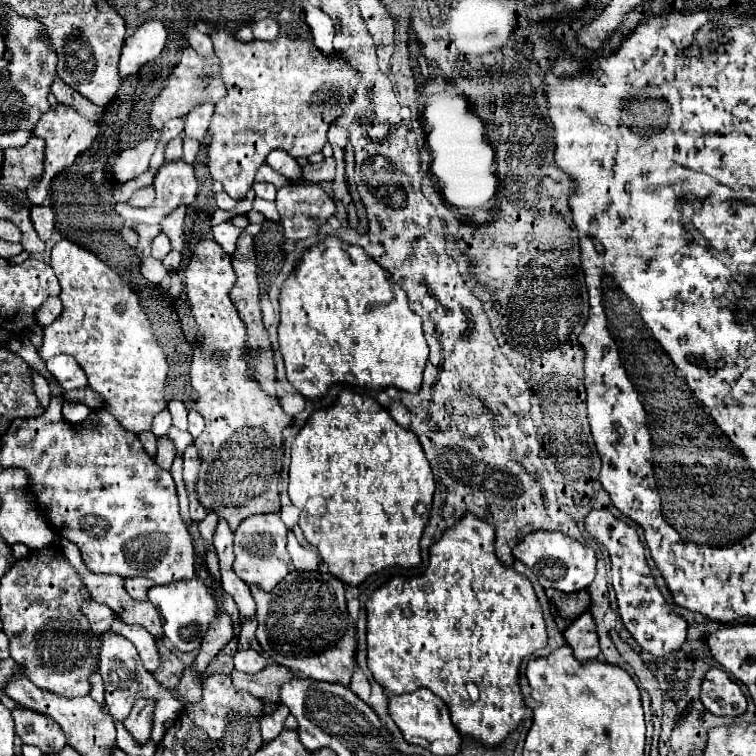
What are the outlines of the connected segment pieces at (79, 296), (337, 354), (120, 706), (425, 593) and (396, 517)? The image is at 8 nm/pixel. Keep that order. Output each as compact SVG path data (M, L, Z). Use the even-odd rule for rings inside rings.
M61 240L53 246L51 250L51 268L55 270L59 284L61 284L61 302L63 302L63 312L61 316L43 328L43 342L39 348L39 356L43 360L49 360L59 354L73 356L79 366L85 370L89 378L89 388L95 390L105 404L105 410L111 412L119 424L135 434L143 430L151 430L153 416L161 412L167 402L163 398L163 388L165 388L165 378L167 378L167 358L157 344L151 324L147 320L147 314L143 312L137 294L105 264L101 262L95 254L87 252L85 248Z
M325 236L319 244L311 246L299 266L283 282L281 294L281 322L279 322L279 348L285 358L287 380L305 396L321 398L333 382L349 382L361 388L383 390L395 386L399 390L417 392L423 378L423 368L429 348L421 330L421 318L411 312L407 292L393 288L389 272L373 260L361 246L345 244L335 236Z
M105 632L103 634L103 646L101 646L101 662L99 662L99 674L105 684L105 710L115 718L115 720L125 720L129 716L129 710L133 702L139 698L151 698L156 702L152 731L150 739L158 744L165 732L165 722L177 720L182 711L182 704L177 700L170 689L155 680L151 672L145 670L139 652L127 638L115 634L115 632Z
M465 512L465 516L457 524L447 528L443 532L443 536L431 544L431 548L429 548L429 566L421 576L413 576L413 578L399 576L399 578L387 582L385 586L377 588L365 602L365 610L367 610L367 664L369 664L369 670L373 672L375 680L393 694L413 692L413 690L417 690L421 686L431 688L449 706L453 724L459 728L461 734L469 734L469 736L481 740L483 744L491 744L491 746L505 740L505 736L519 726L521 718L527 712L525 702L523 702L523 694L521 694L521 688L519 688L519 666L521 666L523 658L537 652L539 648L547 646L547 632L545 632L545 626L543 626L541 606L537 602L537 596L535 596L535 590L533 590L531 582L523 574L515 572L511 566L505 566L503 562L499 562L499 558L495 556L495 546L493 544L495 544L495 526L483 522L481 518L475 518L475 514L471 514L471 512ZM467 682L477 684L477 688L481 692L477 702L473 702L469 698L469 694L465 690Z
M343 388L337 396L337 400L327 406L327 408L319 408L311 414L311 418L307 418L307 424L299 430L299 434L295 436L293 440L293 446L291 446L291 466L289 466L289 498L291 502L301 508L301 518L299 518L299 528L303 530L305 538L309 540L309 544L317 546L323 562L329 566L329 572L333 576L337 576L339 580L347 582L347 584L361 584L369 574L373 572L379 572L387 566L401 566L401 568L411 568L411 566L417 566L421 562L421 554L419 554L419 538L421 538L421 532L427 524L427 518L429 514L417 514L428 513L431 511L431 498L433 498L433 492L435 492L435 480L433 480L433 474L431 474L431 468L429 468L429 462L423 454L423 448L421 448L421 442L415 434L411 434L411 430L399 426L387 412L387 408L383 408L377 400L365 396L365 394L357 394L349 388Z

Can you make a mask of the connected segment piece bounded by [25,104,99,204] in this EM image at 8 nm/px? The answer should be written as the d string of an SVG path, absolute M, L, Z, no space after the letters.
M57 104L55 108L49 108L47 114L43 114L43 118L39 118L33 134L45 138L45 142L47 142L47 146L45 146L45 168L43 168L41 178L37 178L33 184L29 184L25 192L27 192L27 198L33 204L41 204L47 196L47 190L51 186L53 176L59 174L63 168L71 166L75 162L75 158L93 144L93 140L99 134L99 126L93 120L87 120L87 118L75 114L75 110L71 110L69 106Z

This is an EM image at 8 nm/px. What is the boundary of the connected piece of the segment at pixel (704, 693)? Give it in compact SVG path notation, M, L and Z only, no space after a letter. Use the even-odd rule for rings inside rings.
M713 668L705 674L701 684L701 702L703 706L719 714L735 714L741 716L747 708L747 698L741 688L735 688L737 684L723 672L723 686L719 686L719 668Z

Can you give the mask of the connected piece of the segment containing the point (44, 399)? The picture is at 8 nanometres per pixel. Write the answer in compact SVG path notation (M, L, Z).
M33 370L33 384L35 384L35 394L37 394L43 410L47 410L49 408L49 402L51 402L51 390L49 390L47 380L39 372Z

